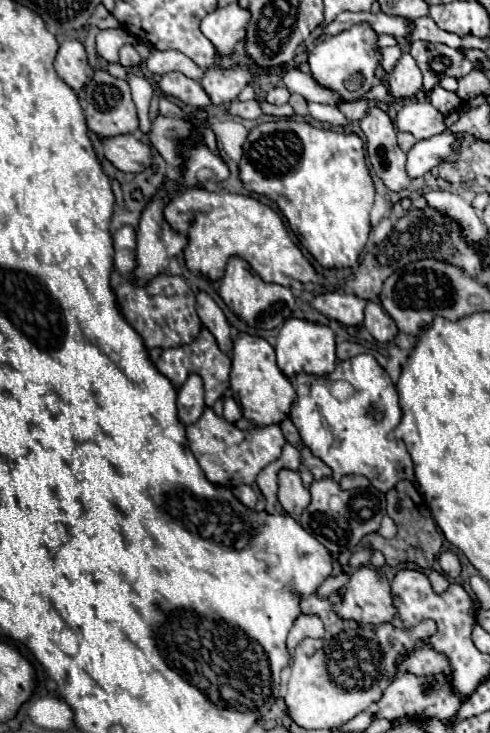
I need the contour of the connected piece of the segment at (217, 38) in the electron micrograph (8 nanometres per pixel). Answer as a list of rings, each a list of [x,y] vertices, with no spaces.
[[[233,2],[213,10],[201,20],[201,32],[215,44],[221,56],[215,66],[251,63],[250,59],[239,58],[233,54],[235,42],[245,38],[249,18],[251,18],[251,12],[247,8],[241,8],[237,2]]]

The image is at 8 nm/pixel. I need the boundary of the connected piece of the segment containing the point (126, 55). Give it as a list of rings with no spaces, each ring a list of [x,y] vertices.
[[[123,46],[123,48],[119,50],[119,62],[121,62],[123,66],[139,64],[139,54],[137,54],[137,50],[135,50],[133,46]]]

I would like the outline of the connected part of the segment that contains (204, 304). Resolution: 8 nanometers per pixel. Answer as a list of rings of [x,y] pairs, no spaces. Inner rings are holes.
[[[197,292],[197,314],[203,322],[203,326],[209,328],[209,332],[217,338],[223,352],[231,350],[231,328],[225,320],[223,310],[215,304],[215,300],[207,292]]]

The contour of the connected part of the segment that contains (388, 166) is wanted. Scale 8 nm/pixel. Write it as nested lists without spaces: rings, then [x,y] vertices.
[[[371,106],[367,116],[361,120],[361,128],[367,136],[367,154],[369,160],[385,182],[387,188],[399,192],[409,186],[407,172],[405,172],[405,152],[397,146],[397,130],[387,112],[377,106]]]

